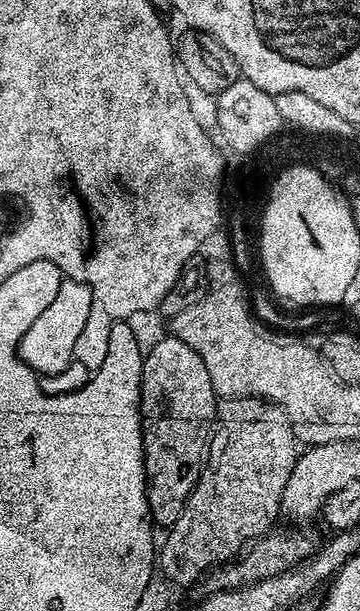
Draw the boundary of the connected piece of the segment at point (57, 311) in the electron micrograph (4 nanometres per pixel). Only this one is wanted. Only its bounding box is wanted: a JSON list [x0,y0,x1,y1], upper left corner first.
[18,278,91,375]

